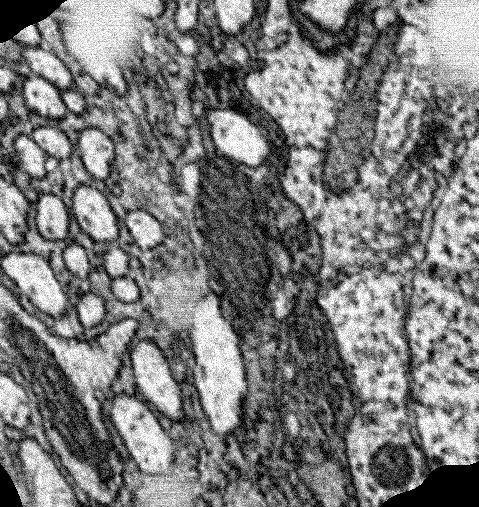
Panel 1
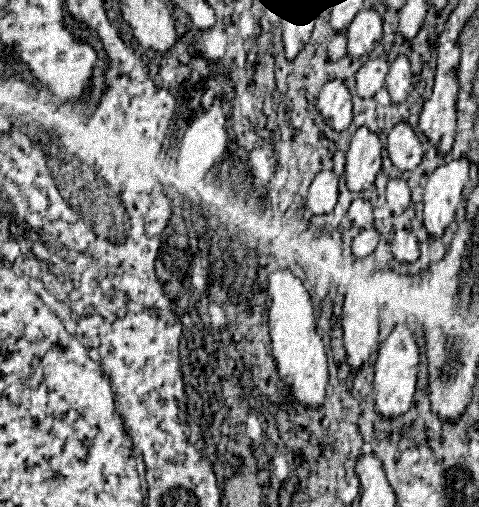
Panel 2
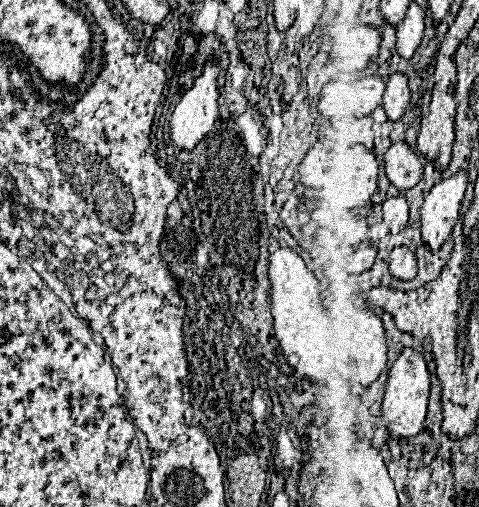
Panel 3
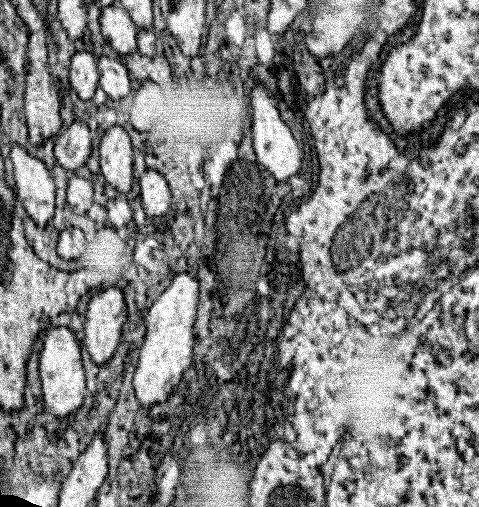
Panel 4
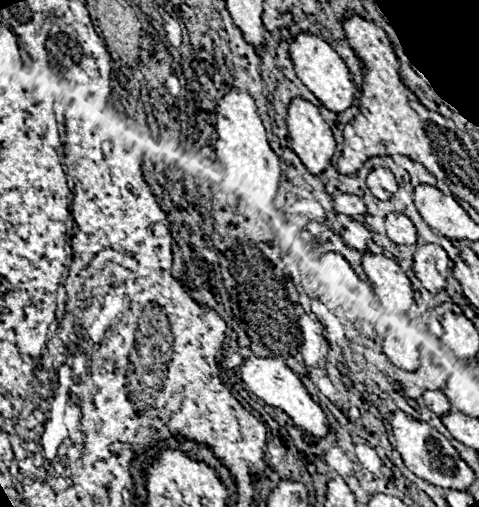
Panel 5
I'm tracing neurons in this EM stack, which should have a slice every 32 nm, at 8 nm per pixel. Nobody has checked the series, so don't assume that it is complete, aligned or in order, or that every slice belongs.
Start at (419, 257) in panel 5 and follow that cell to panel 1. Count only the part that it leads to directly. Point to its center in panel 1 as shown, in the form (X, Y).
(52, 219)

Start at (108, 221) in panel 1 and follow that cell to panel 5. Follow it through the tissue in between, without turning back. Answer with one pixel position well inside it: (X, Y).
(393, 288)

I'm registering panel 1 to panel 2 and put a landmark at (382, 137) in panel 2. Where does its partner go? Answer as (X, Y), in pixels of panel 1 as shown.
(66, 199)

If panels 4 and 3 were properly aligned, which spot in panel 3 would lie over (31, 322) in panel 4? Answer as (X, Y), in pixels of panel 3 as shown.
(440, 342)

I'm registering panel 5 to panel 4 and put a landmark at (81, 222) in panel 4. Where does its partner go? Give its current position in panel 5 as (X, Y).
(383, 205)

